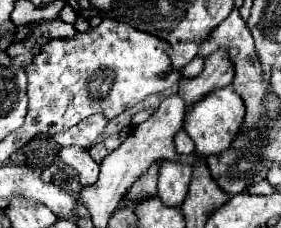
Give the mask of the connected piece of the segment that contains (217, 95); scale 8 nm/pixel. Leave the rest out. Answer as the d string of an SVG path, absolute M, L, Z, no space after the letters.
M231 84L209 92L199 102L189 104L187 108L189 110L185 112L185 118L183 118L183 130L195 142L195 154L199 154L203 158L207 158L209 154L225 152L229 148L229 142L233 142L233 138L235 138L235 134L237 134L237 130L239 130L239 126L243 122L243 116L245 116L243 100L233 90Z

